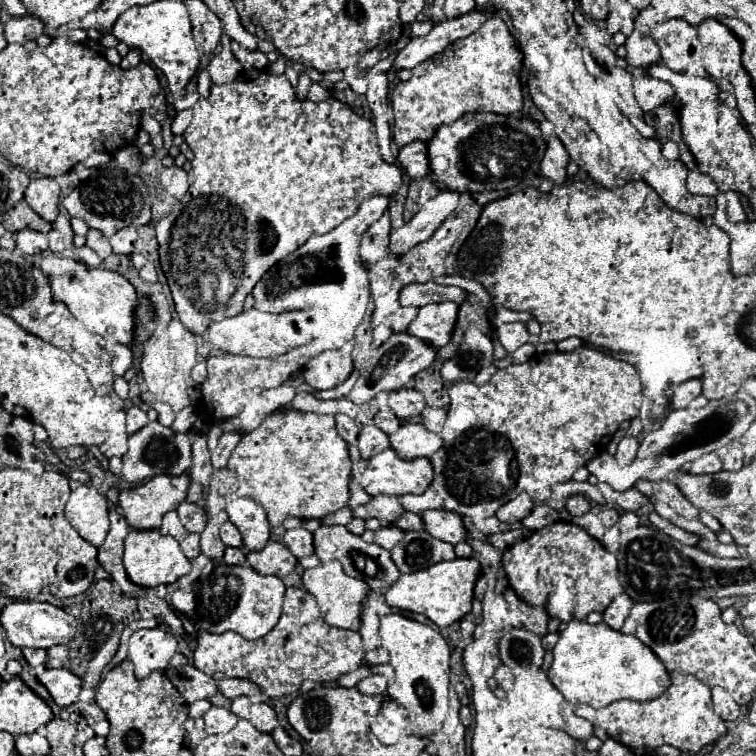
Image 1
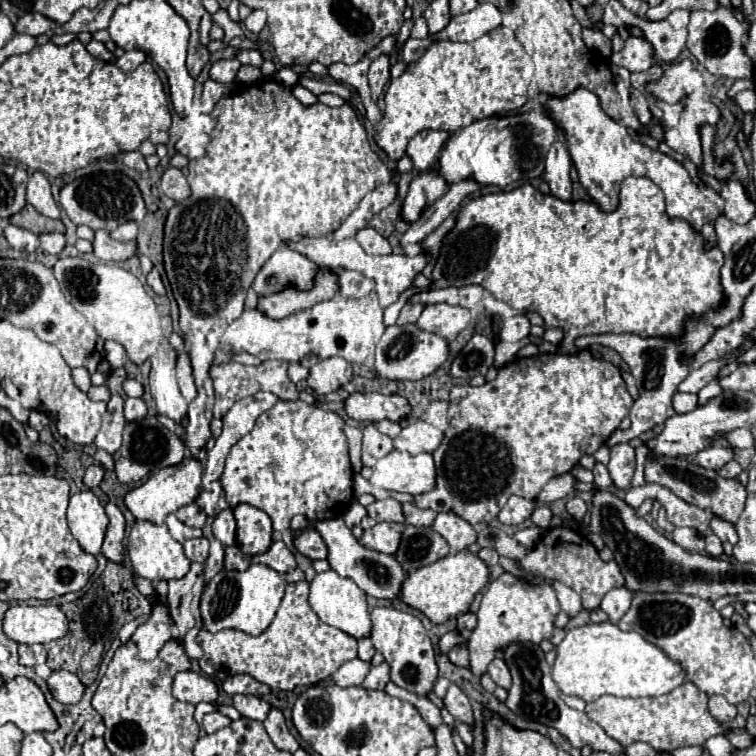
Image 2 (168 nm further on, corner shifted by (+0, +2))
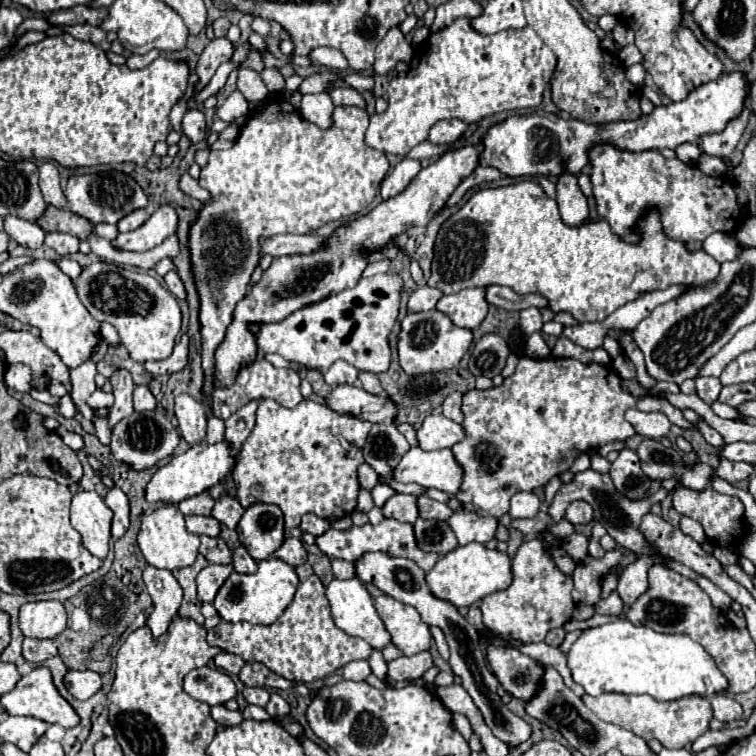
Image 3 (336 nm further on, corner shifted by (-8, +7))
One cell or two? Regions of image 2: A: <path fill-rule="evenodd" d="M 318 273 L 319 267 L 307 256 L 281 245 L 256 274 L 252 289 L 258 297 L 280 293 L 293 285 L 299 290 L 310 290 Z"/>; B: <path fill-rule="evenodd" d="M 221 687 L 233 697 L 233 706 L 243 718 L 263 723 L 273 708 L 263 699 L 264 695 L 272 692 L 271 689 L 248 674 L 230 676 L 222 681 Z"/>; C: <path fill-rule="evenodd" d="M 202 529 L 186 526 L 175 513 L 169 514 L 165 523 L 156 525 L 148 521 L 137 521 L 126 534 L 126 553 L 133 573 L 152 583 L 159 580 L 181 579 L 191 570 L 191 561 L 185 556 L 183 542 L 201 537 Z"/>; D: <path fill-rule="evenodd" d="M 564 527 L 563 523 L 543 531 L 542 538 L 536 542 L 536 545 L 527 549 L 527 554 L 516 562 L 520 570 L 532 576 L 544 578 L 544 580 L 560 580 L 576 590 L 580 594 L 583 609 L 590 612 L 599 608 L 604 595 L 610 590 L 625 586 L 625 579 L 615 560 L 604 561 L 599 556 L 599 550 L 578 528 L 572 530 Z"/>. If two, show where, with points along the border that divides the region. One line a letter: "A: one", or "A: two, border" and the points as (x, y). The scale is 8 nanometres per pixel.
A: one
B: two, border (232, 696), (236, 693), (244, 693), (262, 697)
C: two, border (165, 522), (169, 533), (182, 543)
D: one

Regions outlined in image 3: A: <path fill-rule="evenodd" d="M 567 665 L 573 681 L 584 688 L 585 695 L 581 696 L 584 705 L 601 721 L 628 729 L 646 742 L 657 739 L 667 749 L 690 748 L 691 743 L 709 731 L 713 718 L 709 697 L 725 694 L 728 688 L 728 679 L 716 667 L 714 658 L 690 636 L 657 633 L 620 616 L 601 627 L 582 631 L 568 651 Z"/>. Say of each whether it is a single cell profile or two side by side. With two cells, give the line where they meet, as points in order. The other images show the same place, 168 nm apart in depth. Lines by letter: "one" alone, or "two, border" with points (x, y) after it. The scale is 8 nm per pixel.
A: two, border (585, 694), (598, 695), (607, 691), (648, 694), (660, 701), (689, 695), (708, 698)

